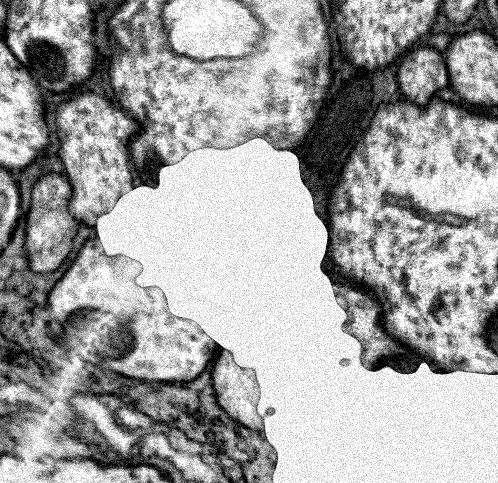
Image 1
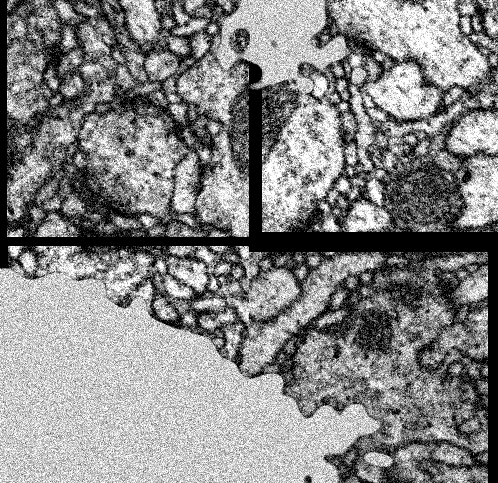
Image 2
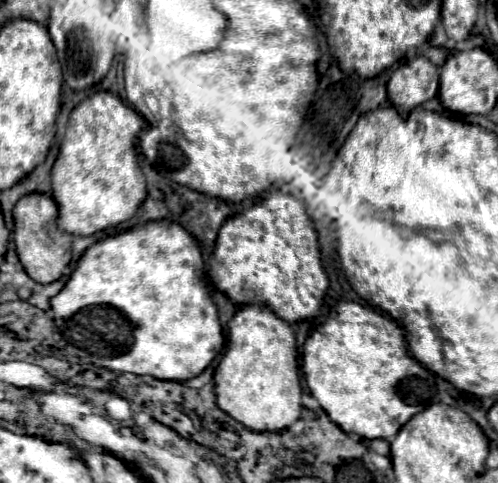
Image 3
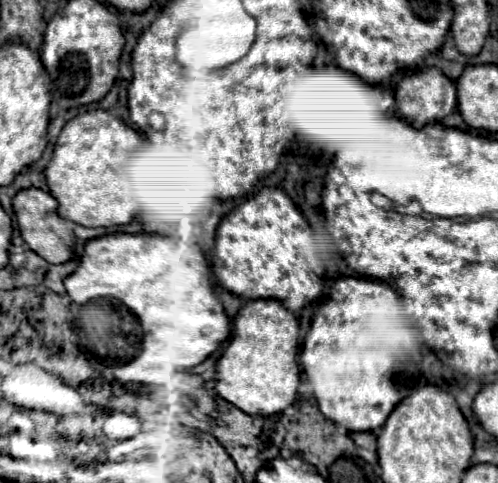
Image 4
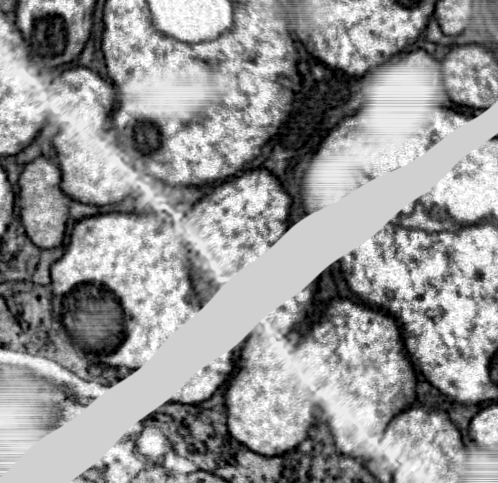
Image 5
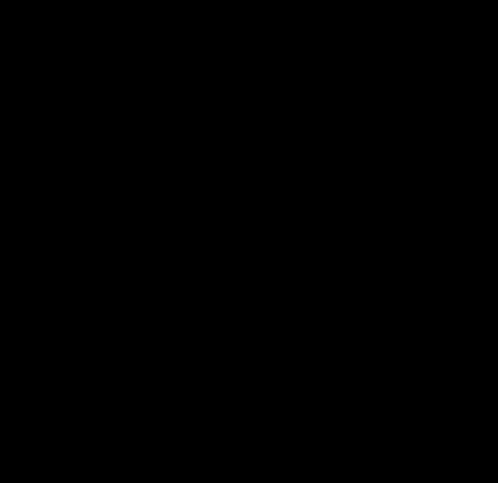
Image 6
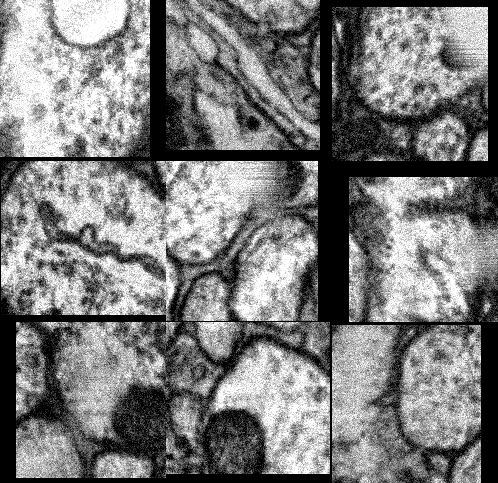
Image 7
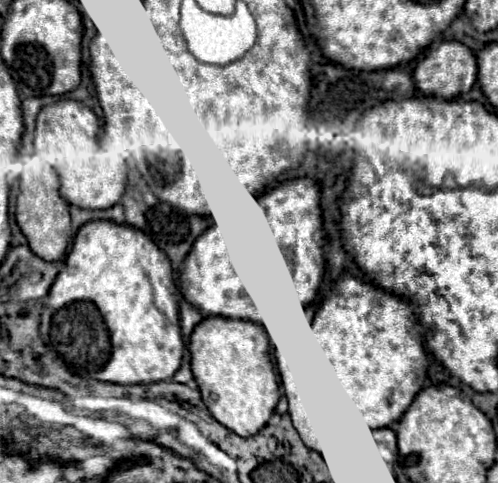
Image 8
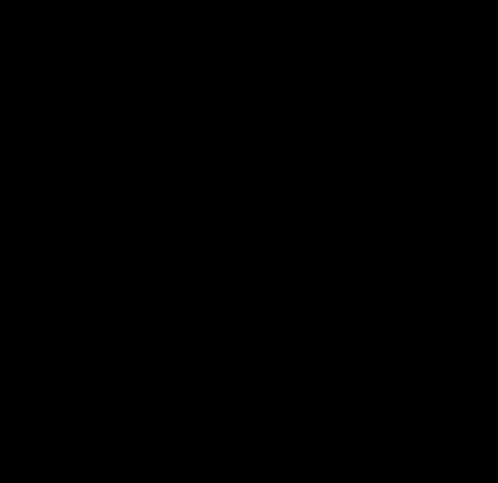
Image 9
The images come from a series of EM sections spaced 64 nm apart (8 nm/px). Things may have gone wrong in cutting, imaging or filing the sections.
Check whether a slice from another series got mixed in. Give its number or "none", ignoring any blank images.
2

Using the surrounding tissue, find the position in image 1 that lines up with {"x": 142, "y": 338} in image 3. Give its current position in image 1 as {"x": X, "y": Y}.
{"x": 141, "y": 337}

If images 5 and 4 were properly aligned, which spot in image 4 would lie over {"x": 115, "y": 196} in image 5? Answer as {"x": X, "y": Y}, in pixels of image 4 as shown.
{"x": 118, "y": 218}

